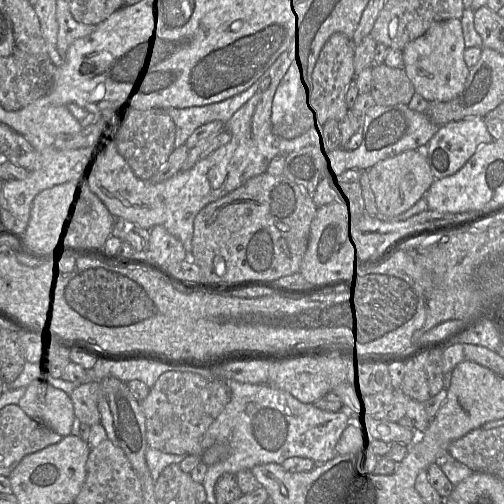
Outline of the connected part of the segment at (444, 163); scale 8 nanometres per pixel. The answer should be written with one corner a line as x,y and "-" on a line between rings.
469,117
439,127
428,143
427,161
435,179
458,172
479,145
493,141
485,117

